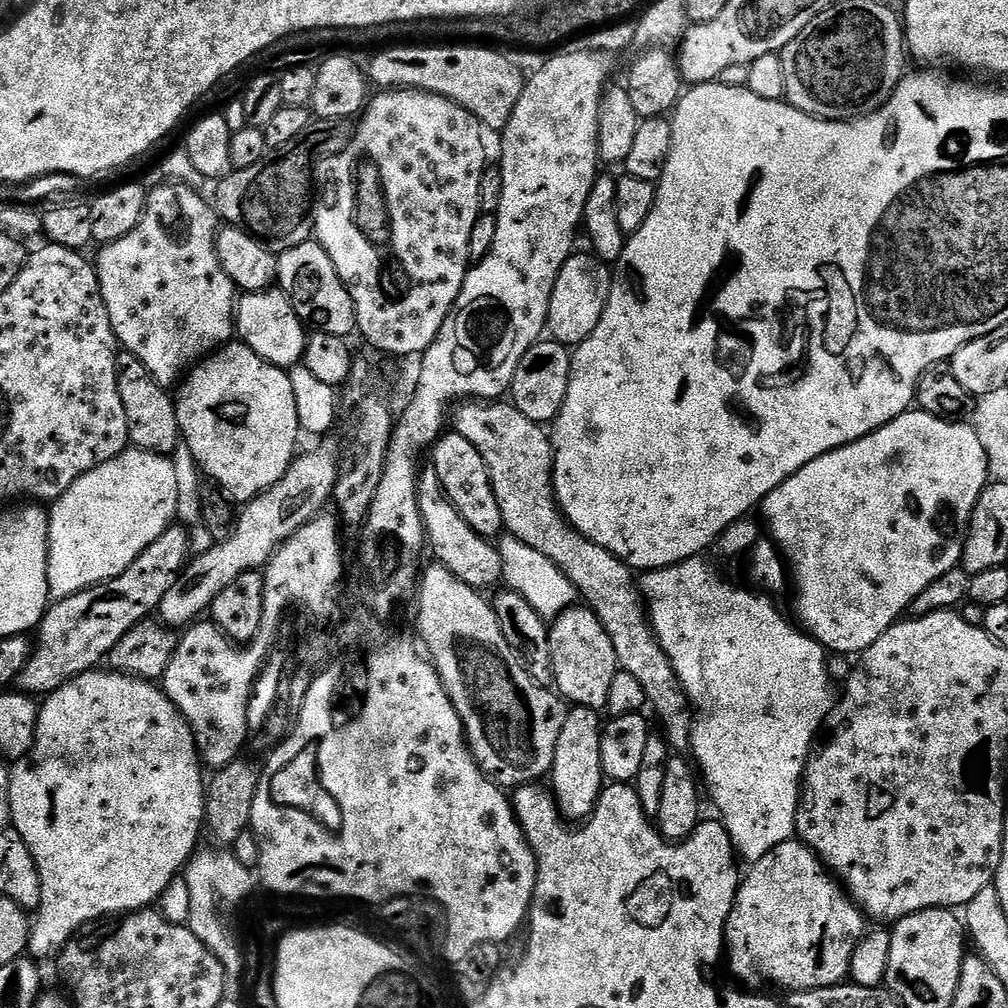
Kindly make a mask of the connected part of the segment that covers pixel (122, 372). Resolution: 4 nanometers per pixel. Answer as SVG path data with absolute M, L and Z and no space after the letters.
M121 351L116 357L116 381L118 394L122 398L122 410L126 410L131 447L171 457L176 447L182 443L182 437L176 417L176 402L169 389L154 382L150 370L146 370L146 366L142 366L142 362L134 358L134 354L125 351Z

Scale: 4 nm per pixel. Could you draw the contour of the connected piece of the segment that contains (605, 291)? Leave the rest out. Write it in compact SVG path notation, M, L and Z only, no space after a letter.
M577 251L564 263L558 274L558 282L554 282L554 294L550 294L547 335L569 346L581 344L590 338L590 334L594 334L594 326L598 326L606 310L614 279L613 269L609 265L596 255L585 252Z

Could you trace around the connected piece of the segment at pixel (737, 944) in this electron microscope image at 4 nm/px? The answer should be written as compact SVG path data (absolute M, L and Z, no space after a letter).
M796 838L774 846L770 854L762 854L749 868L752 869L741 879L724 931L726 964L732 967L735 979L741 985L777 984L788 988L789 993L845 983L852 970L852 958L866 935L866 917L844 885Z

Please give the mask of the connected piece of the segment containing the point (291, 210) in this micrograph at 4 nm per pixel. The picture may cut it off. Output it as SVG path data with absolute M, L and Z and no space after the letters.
M313 119L286 146L268 151L262 162L229 172L215 185L217 217L263 242L276 254L302 246L314 236L314 165L337 156L352 141L353 131L352 120Z

